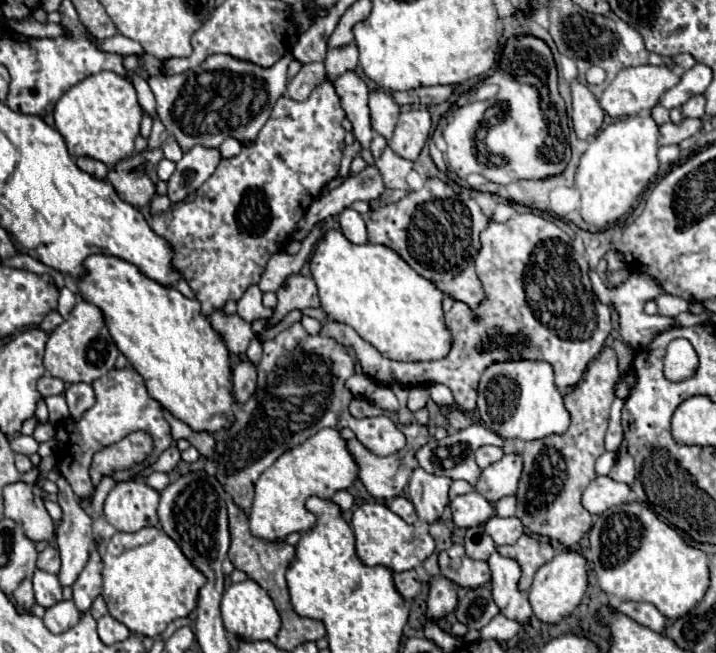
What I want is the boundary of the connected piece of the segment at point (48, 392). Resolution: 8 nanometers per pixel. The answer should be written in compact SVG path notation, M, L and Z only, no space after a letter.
M45 374L39 382L37 382L37 390L43 398L53 396L53 394L63 394L65 392L65 384L59 378L51 378L49 374Z

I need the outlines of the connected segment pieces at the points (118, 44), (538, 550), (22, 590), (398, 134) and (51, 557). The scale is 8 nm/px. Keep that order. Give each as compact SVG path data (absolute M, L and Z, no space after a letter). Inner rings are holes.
M121 34L117 36L111 36L107 40L95 40L95 44L101 48L101 50L107 50L107 52L115 52L115 54L121 54L121 56L127 56L127 54L141 54L143 48L135 42L135 40L129 40Z
M523 534L519 542L515 542L515 546L497 546L497 550L501 556L511 558L521 566L521 578L519 578L521 592L529 590L537 568L541 568L555 556L555 550L549 542L531 534Z
M25 580L21 582L21 586L13 592L13 598L15 598L15 604L21 608L21 610L31 610L31 606L35 604L35 598L33 598L33 586L31 586L31 580Z
M427 110L403 112L397 120L397 128L389 146L397 156L413 162L419 156L425 142L429 140L429 132L431 132L431 116Z
M47 546L47 548L39 554L39 558L37 558L37 568L39 568L39 570L45 570L45 572L49 572L49 574L57 574L57 572L59 572L59 566L61 566L61 562L59 562L59 552L57 552L57 548L53 548L53 546Z

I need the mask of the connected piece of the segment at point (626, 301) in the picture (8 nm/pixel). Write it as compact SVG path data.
M639 274L637 280L635 280L635 276L633 276L629 282L625 282L625 284L619 286L619 288L609 288L609 306L613 306L615 312L617 312L617 316L619 316L619 332L621 332L621 338L623 338L631 348L635 348L635 350L641 348L641 346L649 346L657 334L665 332L665 330L675 324L673 318L660 316L658 314L647 316L647 314L643 312L643 304L645 304L647 300L655 300L661 292L663 292L663 290L659 288L659 284L657 284L651 276L647 276L647 280L645 280L643 274Z

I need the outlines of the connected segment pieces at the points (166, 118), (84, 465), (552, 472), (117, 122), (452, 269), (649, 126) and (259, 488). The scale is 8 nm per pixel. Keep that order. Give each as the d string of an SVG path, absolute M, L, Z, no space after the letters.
M287 52L279 62L263 68L227 54L213 54L193 70L153 76L149 78L149 86L157 100L157 116L183 152L199 144L205 148L219 148L229 136L237 138L241 144L253 142L267 122L277 98L285 94L287 66L291 60L293 54Z
M129 366L123 368L123 370L113 368L105 378L95 380L91 386L93 386L95 396L97 396L95 406L91 410L87 410L87 414L79 422L67 420L67 422L59 424L57 434L55 434L55 440L57 440L57 468L67 478L67 482L71 484L73 492L79 498L91 498L93 492L95 492L95 488L91 484L91 478L89 478L89 466L91 466L91 460L93 460L95 452L123 440L127 434L137 432L137 430L143 430L153 438L153 452L145 458L145 464L137 464L131 470L115 470L113 472L113 478L117 482L123 482L123 480L129 480L139 470L143 470L145 466L153 464L159 458L159 454L165 448L169 448L171 442L173 442L169 424L161 414L161 404L147 394L143 378L133 368L129 368Z
M604 347L599 356L589 364L583 380L565 396L565 408L571 414L571 426L561 436L543 438L539 442L527 442L523 450L523 474L517 488L517 512L515 516L521 520L523 528L537 536L547 536L549 540L561 542L563 546L575 546L591 528L591 514L581 506L581 494L597 478L595 474L595 460L605 452L603 438L607 432L609 422L609 406L615 400L615 386L619 380L618 359L611 347Z
M103 72L67 90L55 104L53 116L55 128L65 138L71 156L87 156L101 160L107 166L113 166L119 160L125 160L133 154L133 142L139 136L143 110L137 102L135 88L129 80L121 78L119 74Z
M431 178L425 182L425 186L419 192L409 192L397 204L387 204L373 210L371 220L367 220L367 232L369 232L369 242L383 244L395 250L419 276L433 282L445 296L453 300L461 300L471 308L475 308L483 298L483 288L475 274L475 258L481 248L479 234L481 230L487 228L487 224L489 220L483 216L483 212L479 210L473 198L463 200L455 188L441 182L439 178Z
M649 114L617 120L595 136L587 152L581 156L575 176L575 186L581 194L581 216L587 224L607 228L629 214L633 202L658 174L657 136L659 128Z
M319 430L307 442L281 454L255 482L255 498L249 514L251 534L261 540L283 540L291 532L311 530L311 526L315 526L315 516L305 508L305 500L309 496L331 498L337 490L347 490L355 478L357 466L339 430Z

